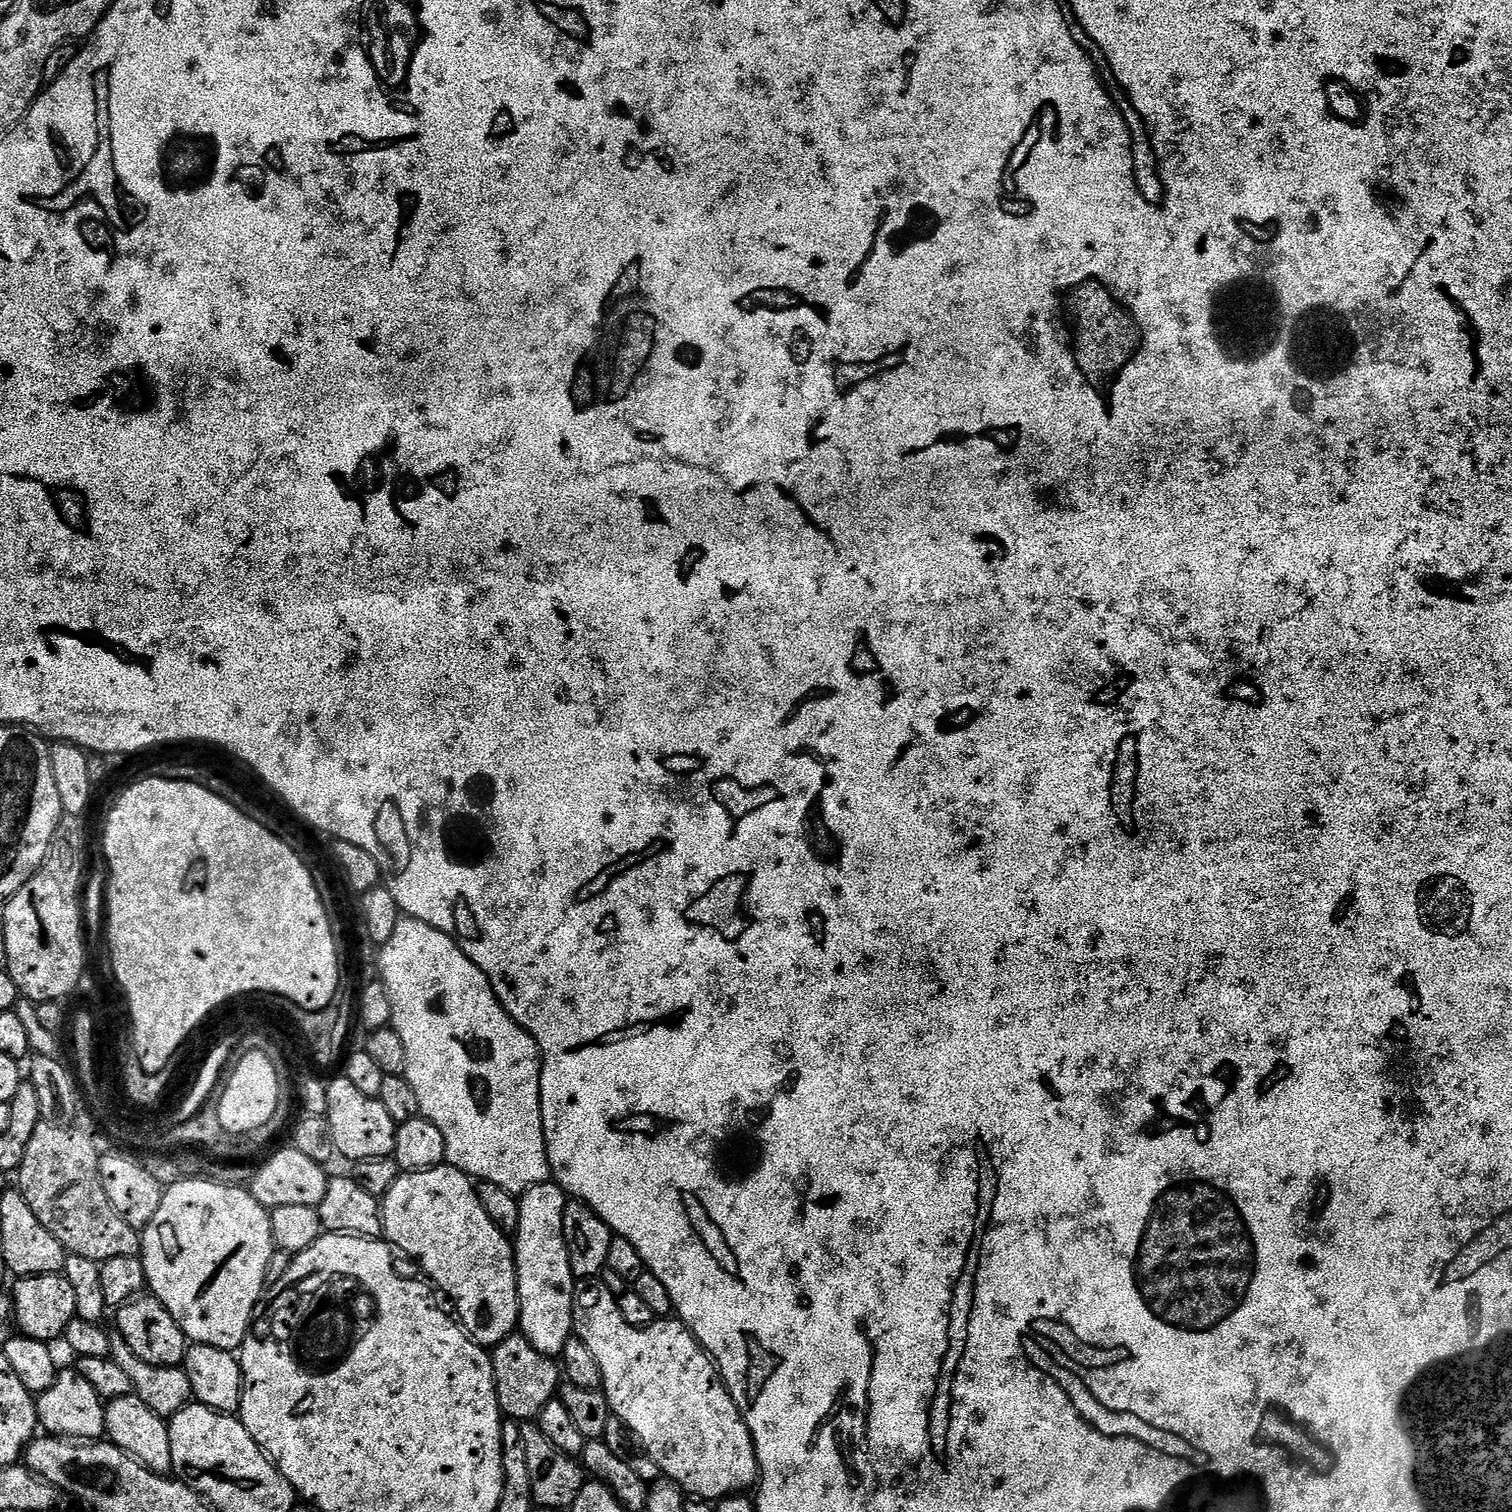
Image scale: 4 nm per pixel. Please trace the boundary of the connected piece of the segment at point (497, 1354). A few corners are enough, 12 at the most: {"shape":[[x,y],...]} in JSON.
{"shape":[[522,1334],[491,1349],[501,1413],[532,1422],[562,1368]]}

